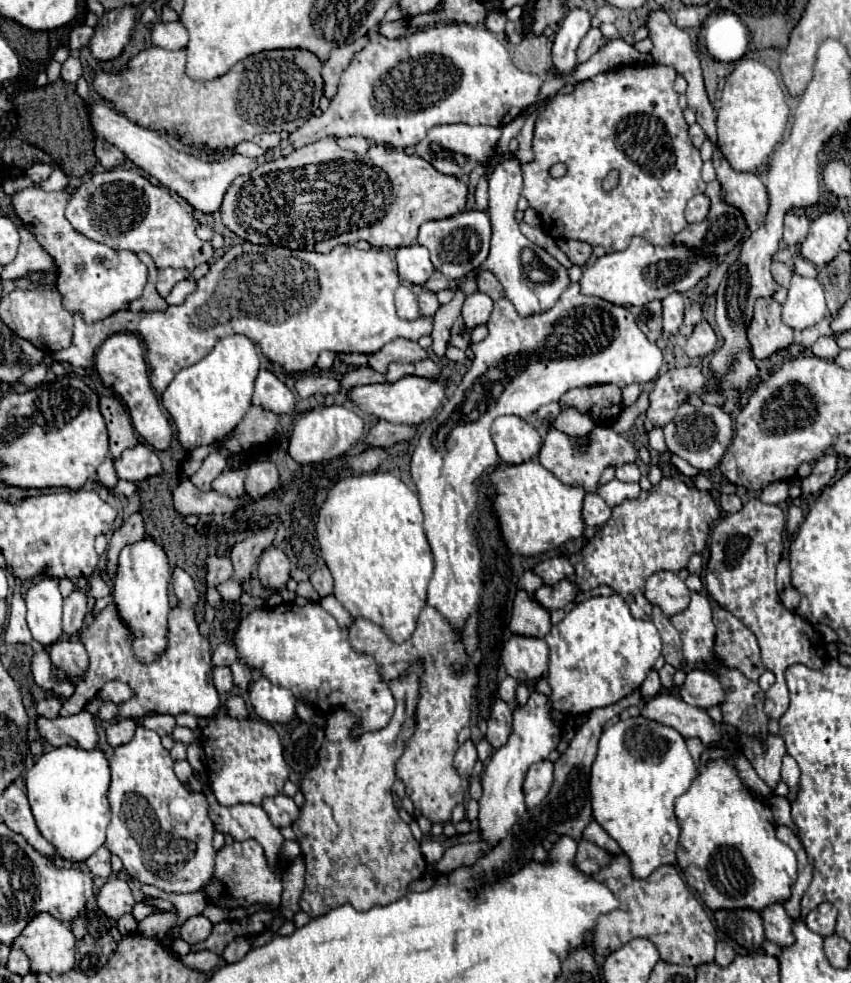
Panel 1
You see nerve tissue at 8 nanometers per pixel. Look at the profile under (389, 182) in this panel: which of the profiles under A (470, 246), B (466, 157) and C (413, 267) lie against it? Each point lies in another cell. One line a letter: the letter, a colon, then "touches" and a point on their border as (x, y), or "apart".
A: touches (435, 219)
B: touches (436, 168)
C: touches (405, 246)

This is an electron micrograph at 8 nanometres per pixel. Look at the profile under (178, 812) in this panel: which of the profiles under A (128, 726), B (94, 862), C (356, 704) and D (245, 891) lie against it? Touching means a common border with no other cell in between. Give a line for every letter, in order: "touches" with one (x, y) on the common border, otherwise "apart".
A: touches (130, 739)
B: touches (109, 850)
C: apart
D: touches (213, 870)

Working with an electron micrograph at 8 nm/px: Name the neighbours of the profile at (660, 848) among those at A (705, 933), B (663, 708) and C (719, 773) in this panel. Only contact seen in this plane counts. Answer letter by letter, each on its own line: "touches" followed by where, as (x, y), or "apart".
A: touches (650, 873)
B: touches (664, 724)
C: touches (676, 815)

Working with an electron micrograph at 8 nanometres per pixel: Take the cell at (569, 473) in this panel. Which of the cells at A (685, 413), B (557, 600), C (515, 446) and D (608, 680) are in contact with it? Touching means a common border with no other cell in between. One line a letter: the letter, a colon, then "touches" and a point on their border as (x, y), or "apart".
A: apart
B: apart
C: touches (540, 449)
D: apart

